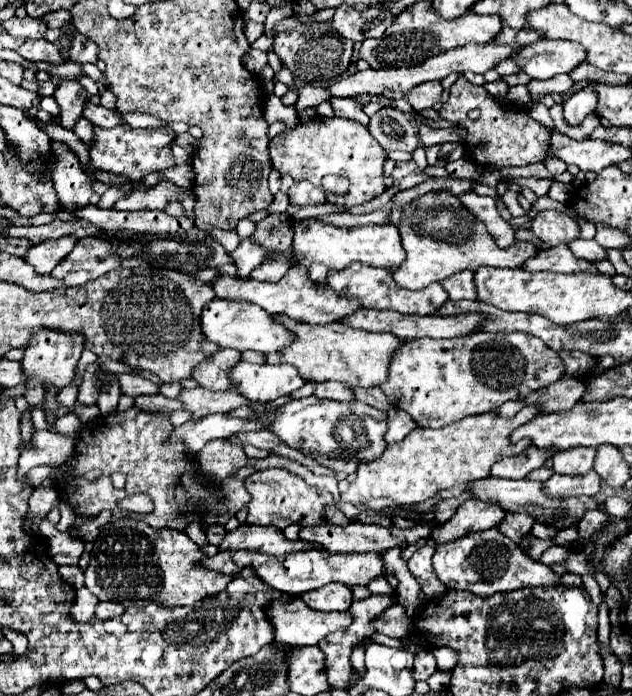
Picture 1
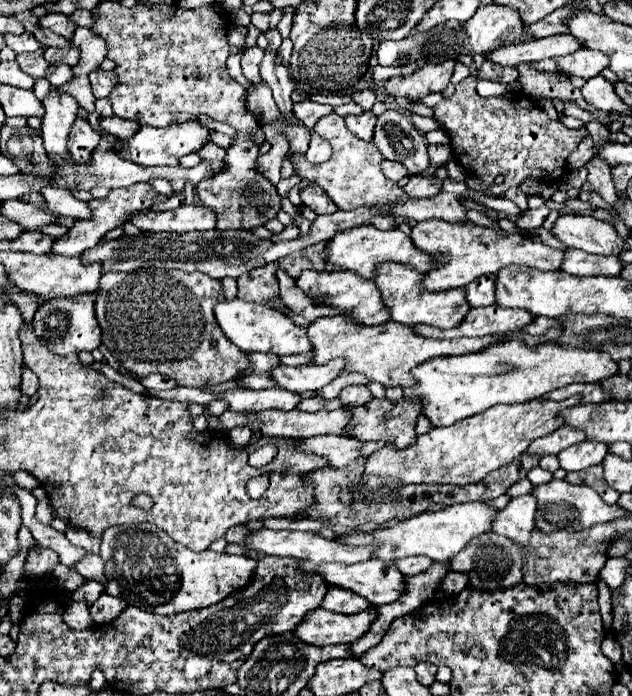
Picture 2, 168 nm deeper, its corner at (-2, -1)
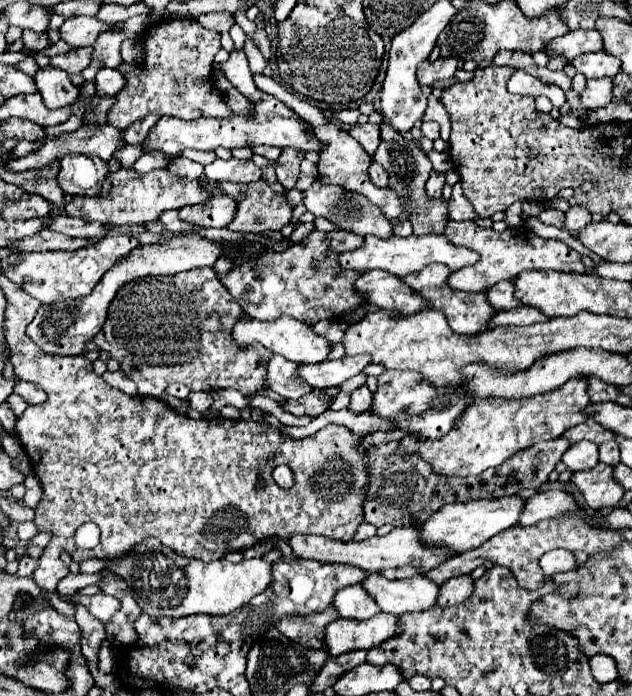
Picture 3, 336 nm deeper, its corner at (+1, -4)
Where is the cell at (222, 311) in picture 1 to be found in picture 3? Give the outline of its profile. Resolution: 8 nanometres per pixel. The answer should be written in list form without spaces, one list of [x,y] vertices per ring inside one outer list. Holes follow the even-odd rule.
[[[282,315],[280,319],[272,319],[272,321],[256,321],[256,319],[242,319],[240,323],[236,323],[234,331],[232,331],[232,337],[236,339],[236,345],[240,347],[246,347],[246,345],[252,345],[252,343],[260,343],[264,345],[266,349],[270,349],[272,353],[278,353],[290,361],[296,361],[296,363],[322,363],[328,359],[330,351],[332,351],[332,345],[326,337],[322,335],[316,335],[314,329],[304,323],[304,321],[296,321],[288,315]]]

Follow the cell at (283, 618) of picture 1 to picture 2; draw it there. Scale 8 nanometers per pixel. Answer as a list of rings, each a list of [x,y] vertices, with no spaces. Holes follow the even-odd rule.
[[[323,608],[311,610],[301,624],[295,626],[293,634],[303,640],[305,644],[313,646],[329,646],[329,644],[341,644],[341,642],[355,642],[367,628],[371,626],[371,620],[375,620],[375,610],[369,612],[357,612],[351,616],[343,616],[337,612],[327,612]]]

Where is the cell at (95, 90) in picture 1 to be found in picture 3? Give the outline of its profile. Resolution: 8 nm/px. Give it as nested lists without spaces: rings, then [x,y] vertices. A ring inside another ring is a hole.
[[[100,69],[96,73],[96,91],[98,95],[116,95],[122,91],[122,87],[126,85],[126,79],[120,71],[116,69]]]

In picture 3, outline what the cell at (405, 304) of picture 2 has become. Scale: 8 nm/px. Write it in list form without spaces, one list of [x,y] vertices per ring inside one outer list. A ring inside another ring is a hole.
[[[432,263],[428,267],[424,267],[422,271],[416,271],[412,275],[406,275],[404,281],[416,289],[420,295],[424,295],[430,301],[432,309],[440,309],[446,313],[448,325],[452,327],[452,331],[456,333],[480,333],[488,321],[496,315],[496,309],[490,305],[486,293],[466,293],[466,291],[452,291],[448,287],[448,277],[452,275],[452,271],[446,265],[440,263]]]

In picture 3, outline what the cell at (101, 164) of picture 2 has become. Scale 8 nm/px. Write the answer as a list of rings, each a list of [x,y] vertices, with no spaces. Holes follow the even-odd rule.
[[[216,159],[214,163],[204,167],[204,173],[210,181],[258,181],[260,169],[252,161],[240,161],[240,159]]]

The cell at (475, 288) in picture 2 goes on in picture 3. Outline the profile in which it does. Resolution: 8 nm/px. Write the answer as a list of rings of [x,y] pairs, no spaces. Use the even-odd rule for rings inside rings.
[[[512,281],[496,283],[496,287],[492,287],[492,291],[488,291],[488,299],[490,299],[490,303],[492,303],[498,311],[522,307],[522,301],[518,301],[518,299],[514,297],[514,283],[512,283]]]

